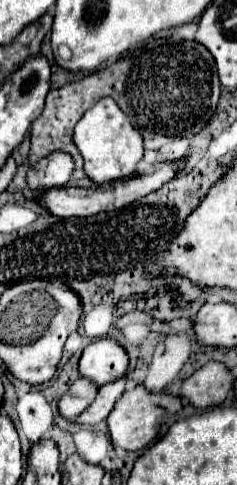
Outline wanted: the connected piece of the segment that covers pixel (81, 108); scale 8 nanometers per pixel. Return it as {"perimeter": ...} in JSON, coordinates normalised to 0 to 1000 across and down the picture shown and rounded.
{"perimeter":[[[717,62],[667,66],[616,82],[616,91],[549,103],[473,136],[203,190],[177,235],[135,252],[135,260],[228,264],[127,264],[127,342],[228,309],[270,309],[304,318],[321,334],[312,367],[354,367],[354,330],[304,287],[308,268],[354,231],[439,198],[473,198],[489,206],[515,231],[549,243],[557,260],[591,268],[608,305],[658,313],[692,297],[675,289],[810,280],[861,264],[869,247],[911,231],[911,210],[928,198],[920,140],[903,115],[844,87],[768,82],[726,74]]]}

